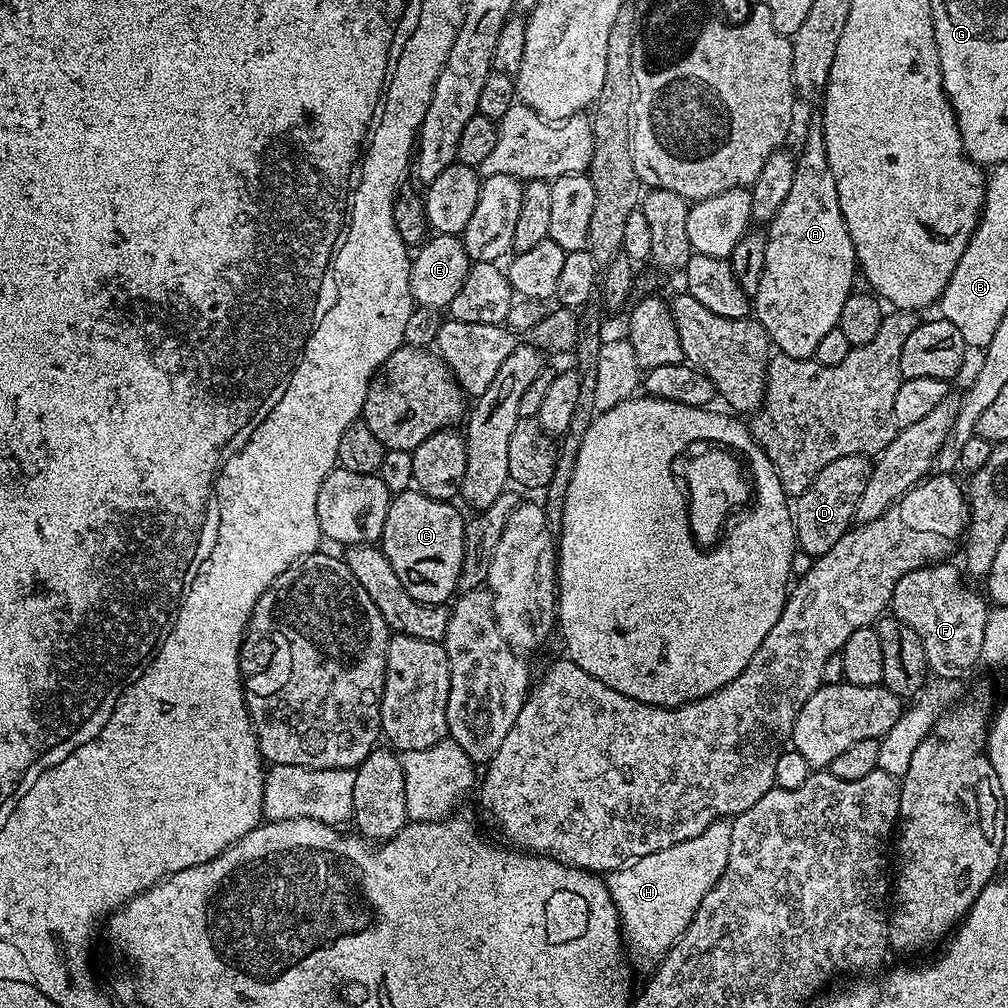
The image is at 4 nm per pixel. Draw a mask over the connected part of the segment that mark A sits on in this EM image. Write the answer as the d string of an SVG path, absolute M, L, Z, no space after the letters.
M810 121L808 136L796 159L793 185L786 201L767 227L766 261L758 290L752 298L755 319L767 330L769 341L784 356L811 359L823 335L839 325L846 298L854 290L854 274L857 275L856 248L846 229L841 204L838 202L837 180L829 169L825 150L823 121Z

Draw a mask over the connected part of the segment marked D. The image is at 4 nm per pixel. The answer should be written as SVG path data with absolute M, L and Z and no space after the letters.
M863 456L834 458L830 466L822 466L803 494L795 497L792 525L796 527L796 543L801 553L805 552L808 558L826 554L826 550L853 527L858 498L862 498L862 490L866 490L869 471L869 461Z

